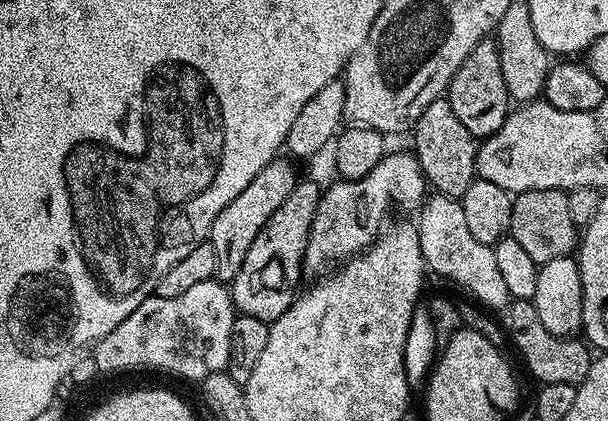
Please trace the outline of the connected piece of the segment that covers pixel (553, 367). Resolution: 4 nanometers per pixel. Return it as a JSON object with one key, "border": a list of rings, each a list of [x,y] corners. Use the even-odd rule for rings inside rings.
{"border":[[[511,300],[504,310],[504,316],[506,316],[506,329],[510,332],[510,337],[514,340],[527,371],[538,380],[538,383],[542,385],[568,383],[578,386],[584,375],[588,375],[592,353],[587,342],[577,336],[552,335],[552,331],[548,331],[548,327],[540,323],[540,314],[536,312],[533,301]]]}

